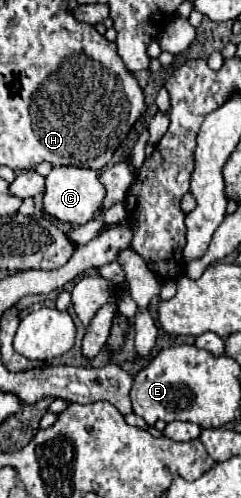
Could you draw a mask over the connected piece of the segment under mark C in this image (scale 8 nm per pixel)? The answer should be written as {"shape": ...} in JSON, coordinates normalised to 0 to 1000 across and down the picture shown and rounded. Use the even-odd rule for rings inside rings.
{"shape":[[[220,335],[220,343],[187,359],[187,396],[178,416],[187,424],[295,452],[353,452],[419,432],[419,408],[436,400],[436,376],[411,367],[402,347],[386,339],[344,335]]]}

